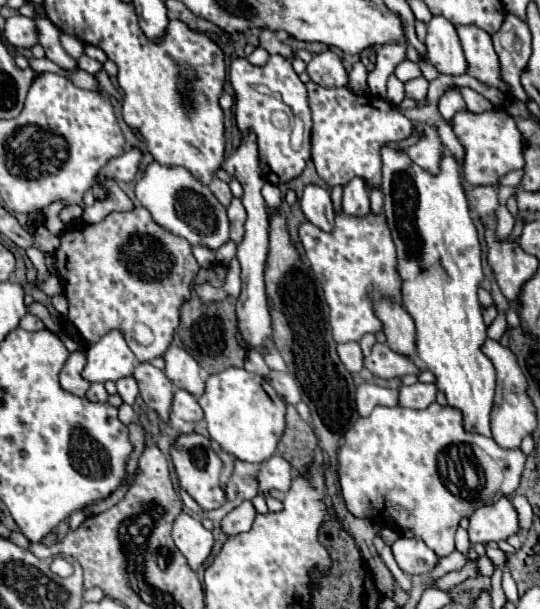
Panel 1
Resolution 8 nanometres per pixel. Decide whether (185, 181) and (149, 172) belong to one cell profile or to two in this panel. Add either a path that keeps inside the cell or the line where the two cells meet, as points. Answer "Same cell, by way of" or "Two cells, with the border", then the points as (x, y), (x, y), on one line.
Same cell, by way of (167, 179)

